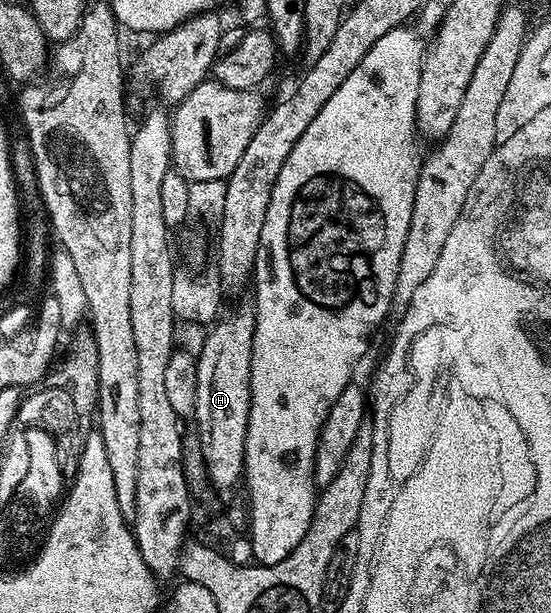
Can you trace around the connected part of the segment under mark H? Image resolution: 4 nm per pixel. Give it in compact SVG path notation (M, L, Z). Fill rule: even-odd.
M246 301L235 311L226 313L205 332L203 345L196 355L198 368L195 411L192 416L193 422L198 422L196 436L202 447L207 477L219 492L230 491L237 483L239 486L244 475L250 413L252 341L256 329L253 302Z

